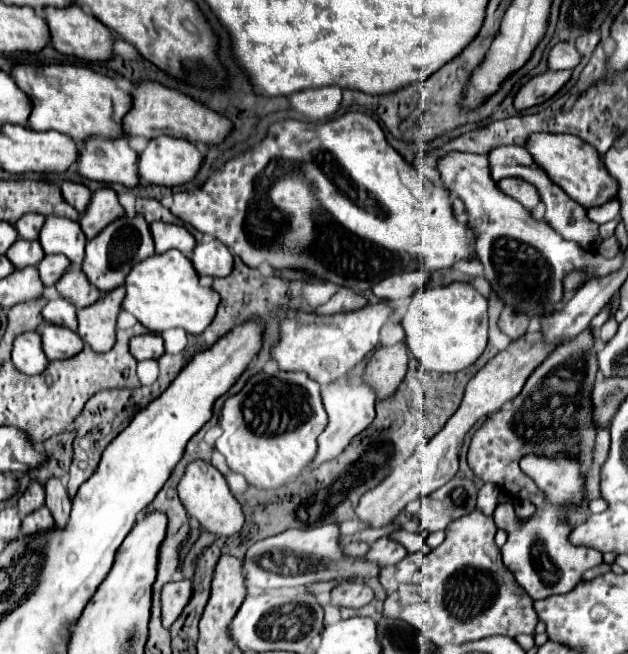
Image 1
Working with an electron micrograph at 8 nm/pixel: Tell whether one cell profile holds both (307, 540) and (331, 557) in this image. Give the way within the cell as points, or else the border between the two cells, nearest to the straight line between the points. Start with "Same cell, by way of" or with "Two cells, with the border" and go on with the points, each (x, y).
Same cell, by way of (322, 543)

